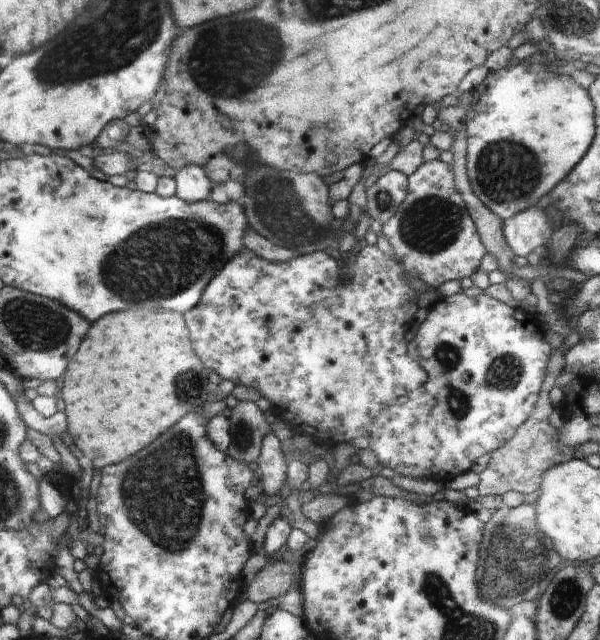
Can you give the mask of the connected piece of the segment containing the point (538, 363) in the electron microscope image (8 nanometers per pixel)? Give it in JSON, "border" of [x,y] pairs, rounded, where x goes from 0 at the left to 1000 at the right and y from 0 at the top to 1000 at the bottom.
{"border":[[[770,456],[745,464],[730,463],[713,488],[712,497],[697,508],[695,522],[692,520],[683,531],[685,534],[678,536],[678,550],[688,553],[703,569],[705,578],[712,584],[712,597],[705,597],[685,616],[665,619],[658,628],[648,631],[638,644],[632,645],[632,650],[625,653],[625,659],[618,661],[615,700],[625,706],[637,734],[645,741],[662,741],[673,745],[688,744],[688,747],[700,744],[705,748],[720,748],[730,755],[743,756],[767,741],[785,734],[798,713],[808,713],[808,709],[835,700],[875,663],[898,625],[902,602],[908,597],[910,572],[922,547],[915,539],[915,533],[908,528],[907,517],[910,513],[905,511],[903,503],[892,498],[888,491],[867,484],[857,477],[838,475],[838,472],[832,472],[832,469],[825,469],[825,466],[818,466],[808,458],[792,464],[777,463]]]}

